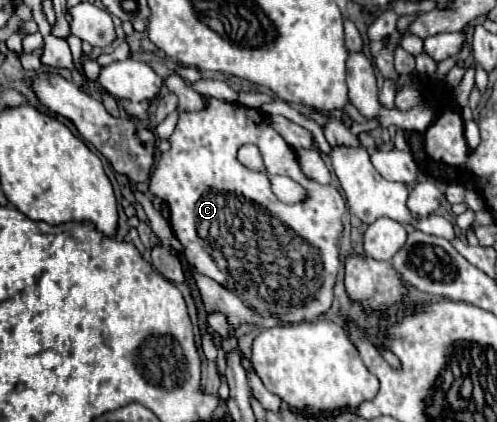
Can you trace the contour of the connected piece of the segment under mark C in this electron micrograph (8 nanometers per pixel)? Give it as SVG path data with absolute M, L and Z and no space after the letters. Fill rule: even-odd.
M209 99L209 107L199 111L199 113L181 113L179 115L179 121L177 121L177 127L173 131L173 135L169 137L171 141L171 149L167 153L161 155L159 163L155 165L153 173L151 173L151 181L149 181L149 191L163 199L165 203L169 203L169 211L171 211L171 229L175 231L175 237L181 241L181 245L185 247L185 257L187 257L187 263L191 267L195 267L195 271L199 271L201 275L207 275L211 279L215 279L217 283L221 283L223 287L227 287L229 291L235 291L235 295L239 295L239 299L243 299L243 303L247 307L251 307L255 313L263 315L263 317L275 317L279 323L301 323L303 319L317 319L319 315L325 315L331 307L331 301L333 301L333 285L335 285L335 277L337 277L337 271L339 271L339 251L337 251L337 239L339 235L343 233L343 215L347 211L345 207L345 201L343 197L339 195L339 191L333 187L333 185L319 185L317 181L311 181L307 179L297 161L295 161L295 153L293 149L283 141L283 137L271 127L269 123L269 117L259 111L259 109L249 109L249 107L243 107L239 103L225 103L225 101L219 101L219 99ZM243 143L255 143L263 155L263 161L265 161L265 173L255 173L247 167L243 167L239 161L237 161L237 149L243 145ZM269 175L287 175L291 177L293 181L297 181L305 191L307 191L307 197L301 201L301 203L293 203L293 205L287 205L283 201L279 201L275 197L275 193L271 191L271 183L269 183Z

